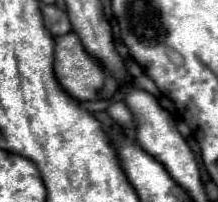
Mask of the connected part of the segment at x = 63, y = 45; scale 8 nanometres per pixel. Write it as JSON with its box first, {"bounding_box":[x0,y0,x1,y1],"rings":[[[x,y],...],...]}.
{"bounding_box":[55,31,105,101],"rings":[[[71,31],[55,37],[55,77],[65,93],[77,101],[93,101],[105,81],[103,67],[83,49]]]}

